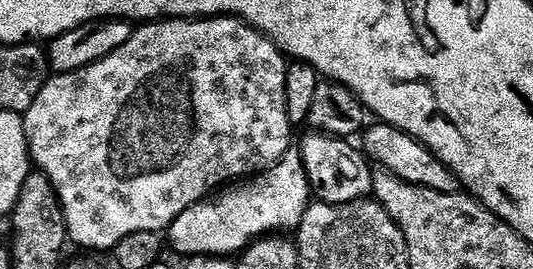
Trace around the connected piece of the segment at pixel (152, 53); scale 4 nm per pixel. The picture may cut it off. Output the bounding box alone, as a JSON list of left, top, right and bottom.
[24,16,294,251]

